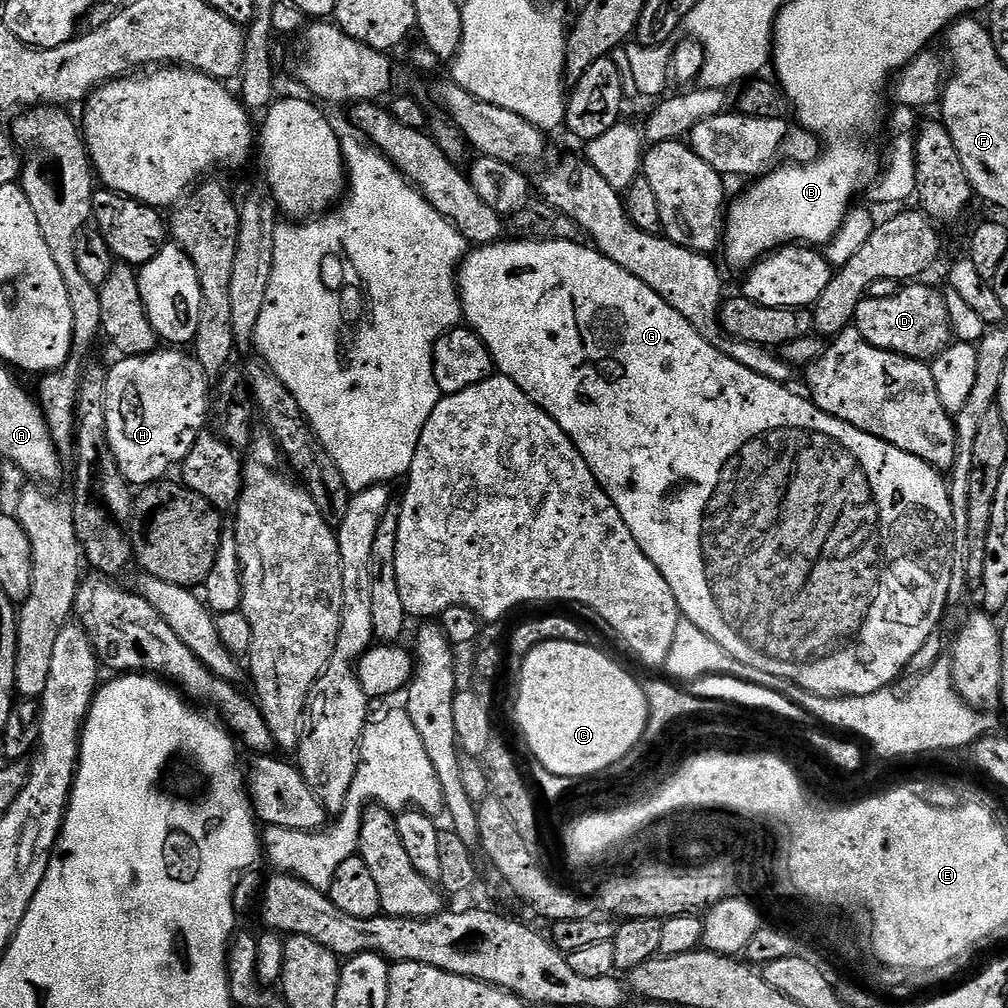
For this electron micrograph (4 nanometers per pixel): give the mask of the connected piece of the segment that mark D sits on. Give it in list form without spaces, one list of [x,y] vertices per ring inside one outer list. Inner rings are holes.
[[[924,282],[905,283],[897,287],[896,292],[890,294],[890,298],[874,298],[867,295],[858,302],[854,326],[858,334],[862,334],[866,342],[870,342],[870,346],[878,346],[878,350],[897,352],[899,356],[908,356],[911,360],[931,362],[944,348],[953,343],[952,323],[946,310],[943,291],[939,287],[931,288],[928,284],[920,283]]]

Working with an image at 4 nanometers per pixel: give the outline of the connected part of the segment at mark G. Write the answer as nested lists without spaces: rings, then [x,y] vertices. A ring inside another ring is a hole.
[[[501,239],[495,244],[481,244],[473,247],[461,260],[458,287],[460,290],[460,311],[463,319],[466,321],[467,327],[476,332],[478,338],[482,338],[482,342],[486,342],[492,355],[495,371],[499,375],[510,378],[510,382],[517,384],[536,405],[549,412],[554,418],[554,422],[558,422],[558,426],[562,426],[562,430],[570,438],[570,442],[574,442],[578,454],[582,454],[586,466],[590,466],[590,474],[594,474],[594,478],[600,483],[600,489],[612,499],[618,514],[622,514],[622,522],[626,522],[626,526],[630,526],[630,534],[634,534],[634,542],[638,542],[638,546],[642,546],[642,554],[646,554],[646,558],[650,558],[650,562],[654,562],[654,566],[658,566],[662,578],[666,578],[666,582],[680,607],[681,617],[694,622],[694,626],[698,626],[698,630],[702,630],[702,634],[714,638],[714,642],[718,642],[718,646],[722,646],[722,650],[726,650],[726,654],[738,658],[738,662],[742,662],[746,666],[754,666],[754,670],[762,670],[762,674],[774,674],[778,678],[794,682],[804,691],[813,692],[816,696],[869,696],[875,692],[883,692],[892,686],[892,683],[899,678],[900,671],[902,674],[914,654],[922,649],[922,644],[940,628],[938,627],[940,619],[943,618],[944,608],[946,609],[948,604],[947,591],[950,587],[955,538],[952,533],[952,507],[950,506],[950,498],[946,494],[945,481],[938,478],[937,473],[930,470],[929,465],[925,464],[922,458],[905,456],[902,450],[898,450],[898,446],[890,446],[886,442],[818,410],[811,399],[805,398],[803,395],[800,397],[798,393],[791,392],[791,387],[776,384],[770,378],[762,378],[758,374],[754,374],[754,370],[746,370],[746,366],[734,362],[734,358],[722,354],[714,345],[706,342],[706,338],[702,338],[702,334],[698,334],[698,330],[694,330],[694,326],[690,326],[690,322],[686,322],[686,318],[682,318],[682,314],[678,314],[678,310],[674,310],[674,306],[670,306],[662,298],[658,298],[658,294],[654,294],[654,290],[650,290],[650,286],[646,286],[646,282],[637,282],[634,274],[622,270],[622,266],[610,262],[610,258],[606,258],[587,243],[575,240],[508,239]]]

